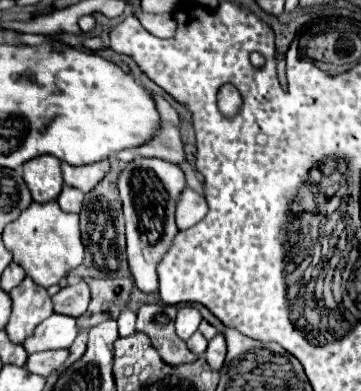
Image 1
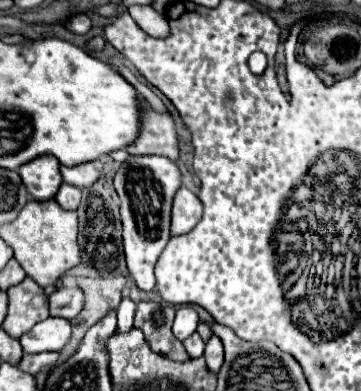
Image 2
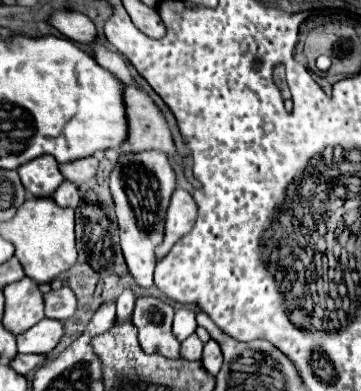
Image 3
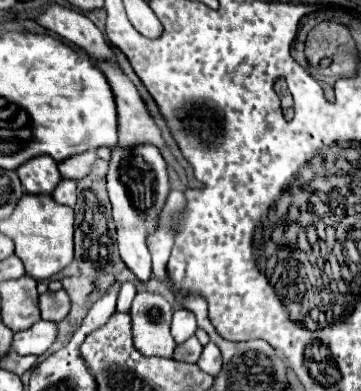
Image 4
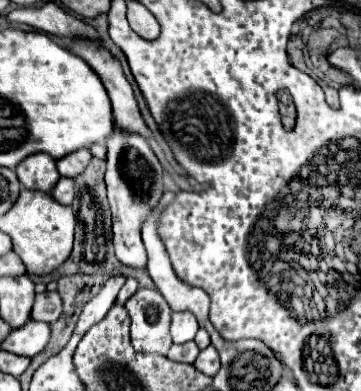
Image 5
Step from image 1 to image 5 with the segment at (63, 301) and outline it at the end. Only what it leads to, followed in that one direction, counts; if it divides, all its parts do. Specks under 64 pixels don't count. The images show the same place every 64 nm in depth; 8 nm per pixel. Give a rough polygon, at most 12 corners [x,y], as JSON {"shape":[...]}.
{"shape":[[58,292],[36,294],[32,320],[52,324],[64,312]]}

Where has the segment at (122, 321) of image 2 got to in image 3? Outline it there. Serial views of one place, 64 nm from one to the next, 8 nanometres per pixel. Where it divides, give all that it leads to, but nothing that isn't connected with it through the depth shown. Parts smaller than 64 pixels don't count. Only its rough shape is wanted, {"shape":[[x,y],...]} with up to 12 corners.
{"shape":[[122,290],[116,298],[118,320],[132,318],[136,296]]}

